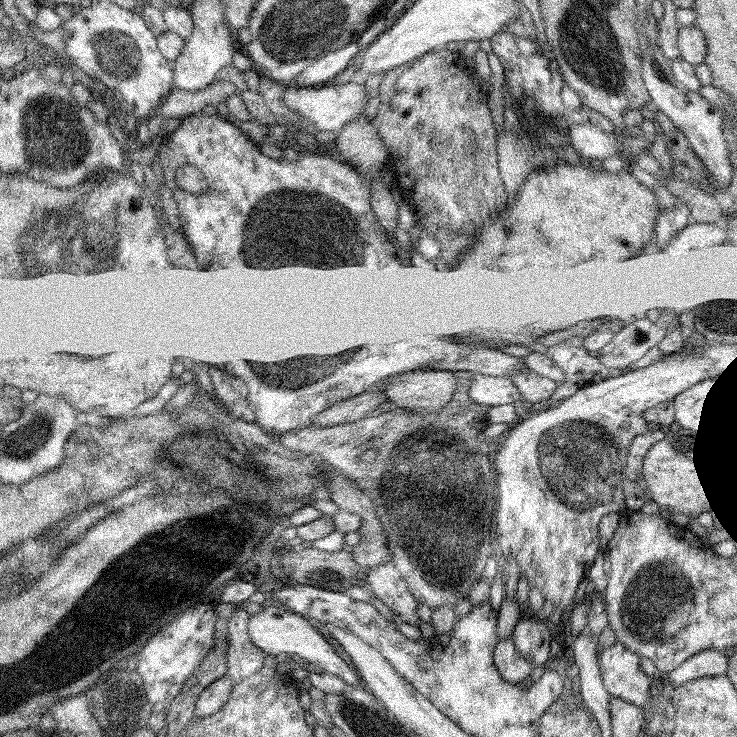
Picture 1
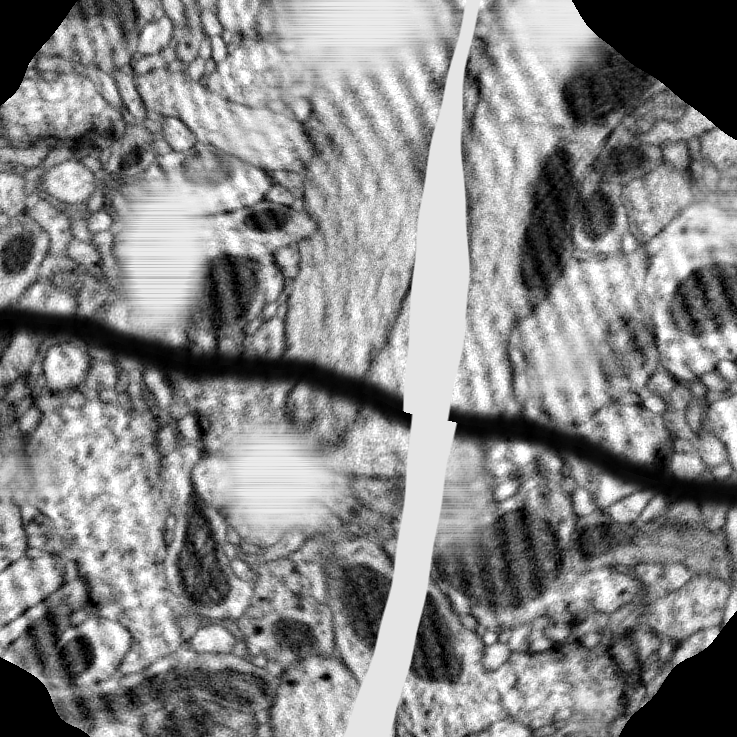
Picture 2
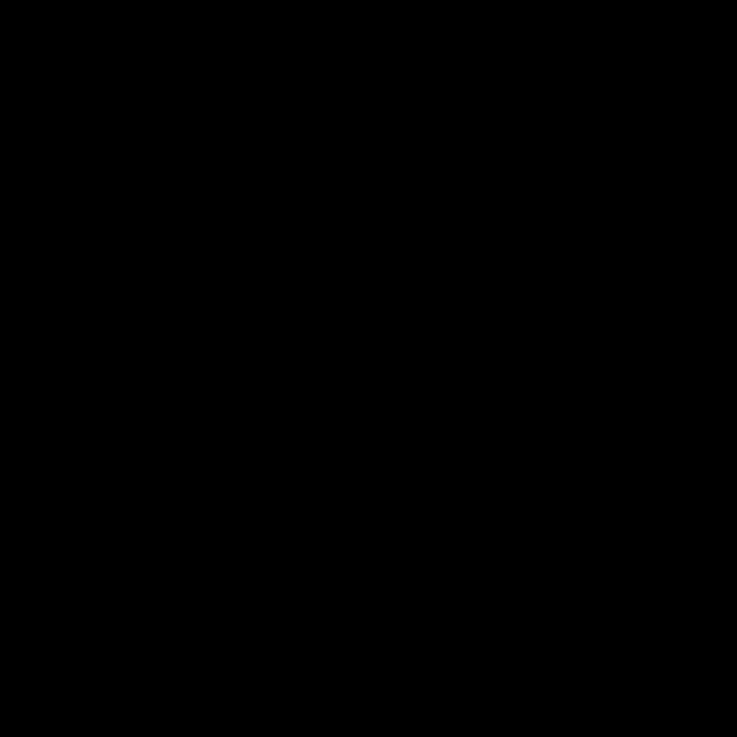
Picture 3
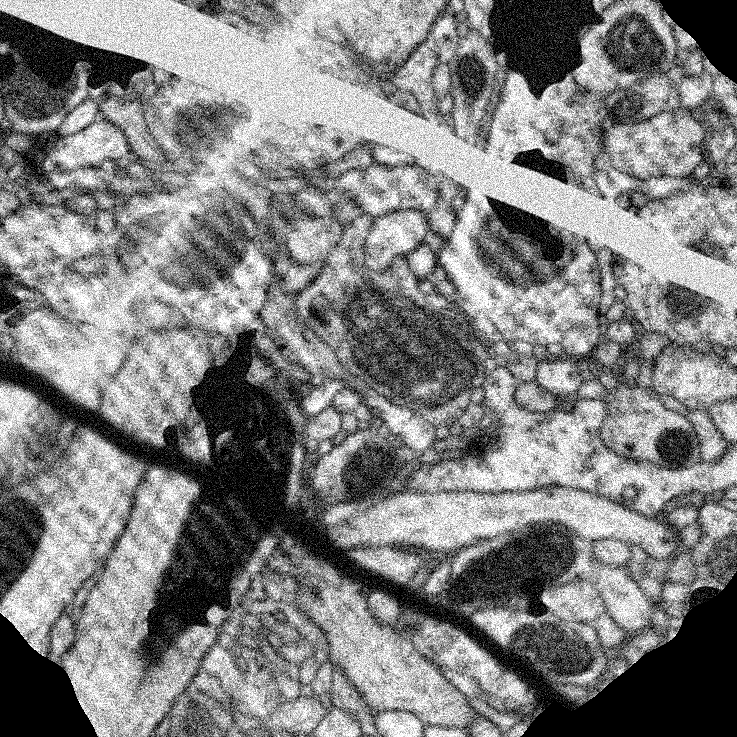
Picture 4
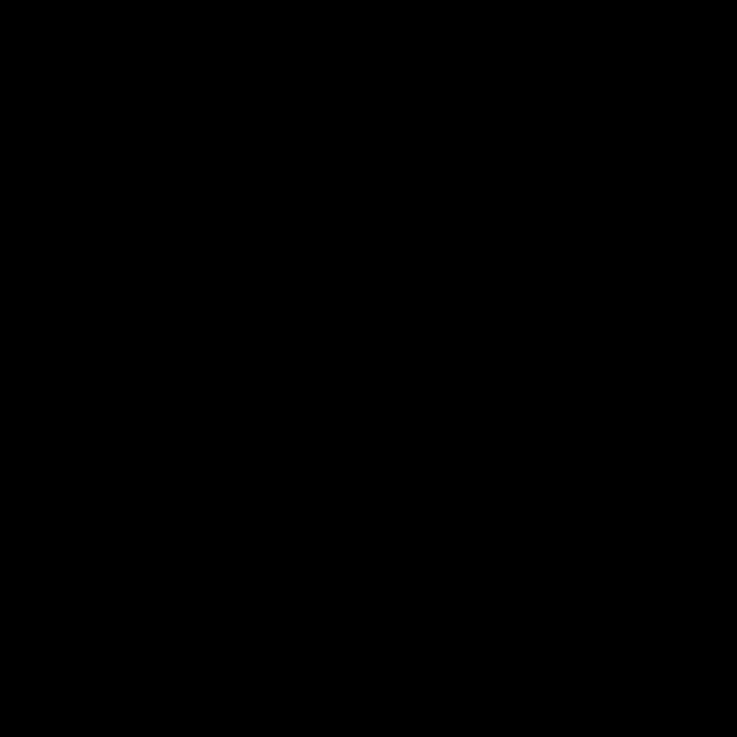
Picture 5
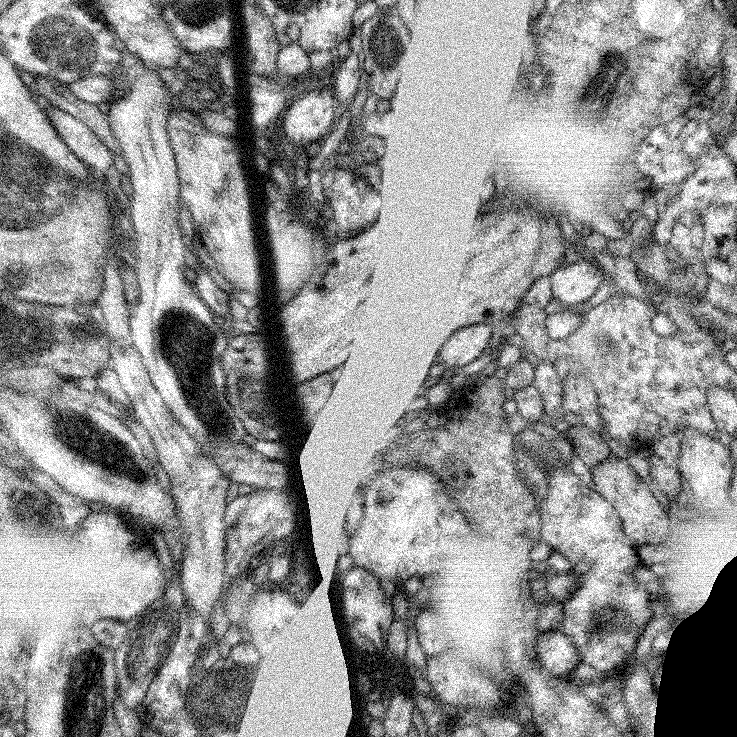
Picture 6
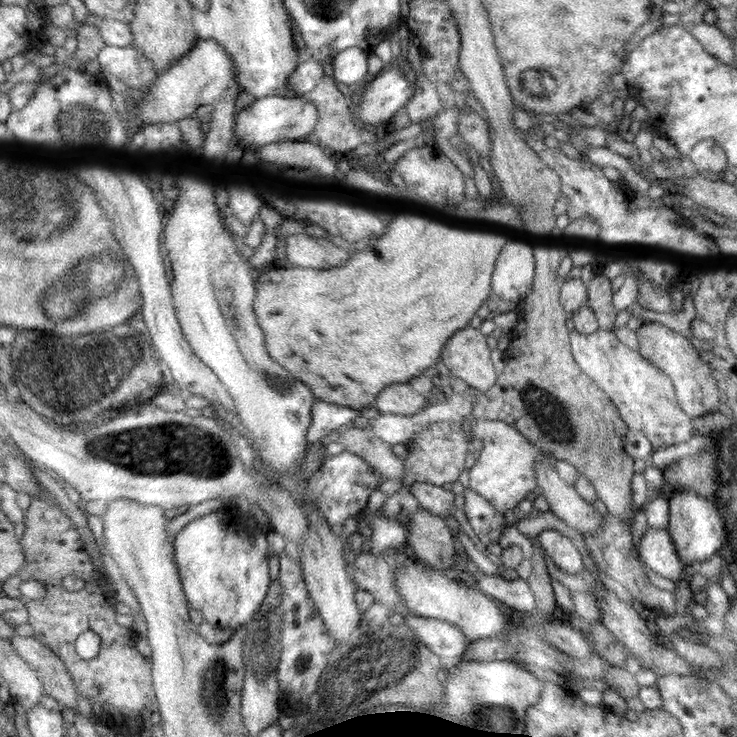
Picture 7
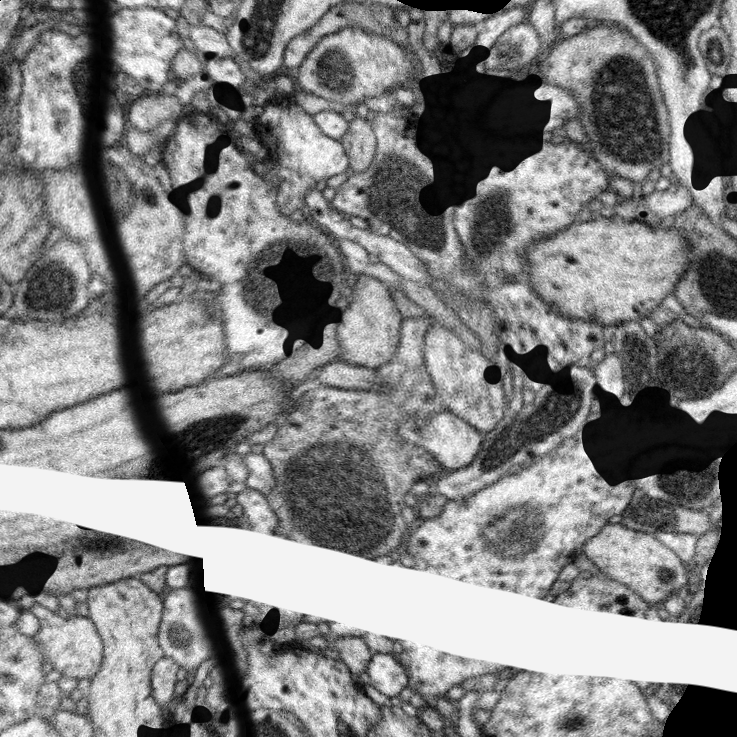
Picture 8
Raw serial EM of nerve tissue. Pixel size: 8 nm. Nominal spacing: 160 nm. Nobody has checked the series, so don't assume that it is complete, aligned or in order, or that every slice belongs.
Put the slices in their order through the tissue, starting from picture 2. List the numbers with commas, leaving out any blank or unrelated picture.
2, 8, 4, 1, 6, 7

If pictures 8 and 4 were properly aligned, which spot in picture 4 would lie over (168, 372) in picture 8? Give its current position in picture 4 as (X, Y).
(187, 373)

